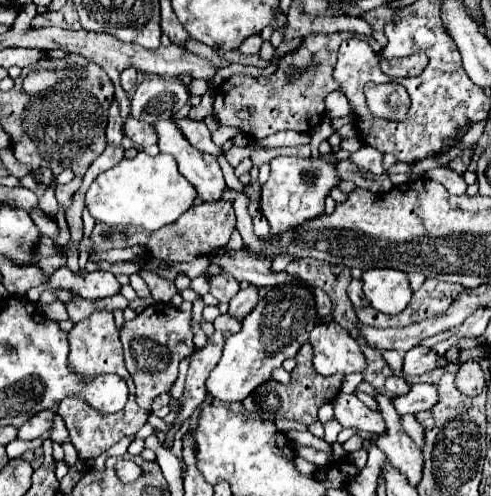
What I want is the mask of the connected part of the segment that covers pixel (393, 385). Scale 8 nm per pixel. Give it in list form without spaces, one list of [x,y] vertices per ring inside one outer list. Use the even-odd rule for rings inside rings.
[[[390,375],[386,379],[386,391],[392,393],[394,397],[400,397],[400,395],[406,395],[410,391],[410,385],[406,381],[402,381],[402,377],[394,377]]]

